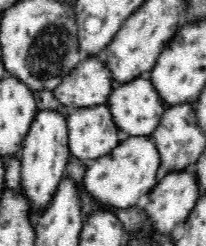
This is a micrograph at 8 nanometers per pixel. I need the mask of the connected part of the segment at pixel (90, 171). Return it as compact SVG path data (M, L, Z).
M122 138L120 144L109 155L101 156L86 167L83 175L85 193L103 207L131 209L140 205L159 182L159 154L149 138Z

